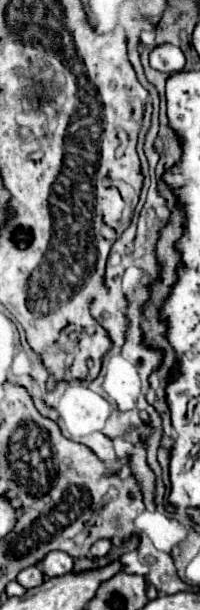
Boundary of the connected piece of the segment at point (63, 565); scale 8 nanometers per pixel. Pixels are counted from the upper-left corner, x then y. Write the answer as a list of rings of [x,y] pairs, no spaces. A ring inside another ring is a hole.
[[[52,551],[42,559],[40,569],[46,577],[62,577],[72,571],[72,565],[74,565],[74,559],[70,555],[62,551]]]

